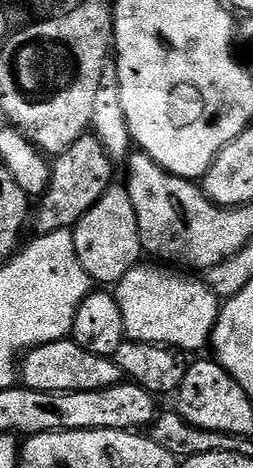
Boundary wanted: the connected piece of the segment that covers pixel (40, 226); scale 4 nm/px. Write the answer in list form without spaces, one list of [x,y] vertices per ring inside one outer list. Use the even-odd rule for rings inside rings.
[[[84,135],[69,147],[61,156],[54,158],[51,165],[51,183],[49,188],[38,200],[36,211],[34,208],[31,225],[40,233],[52,233],[63,229],[74,228],[91,207],[103,195],[111,184],[116,166],[105,147],[94,135]]]

